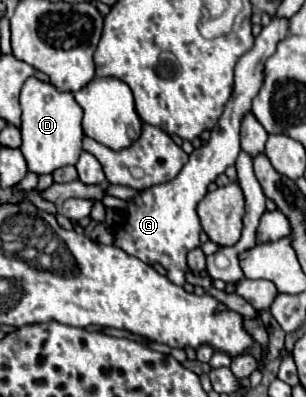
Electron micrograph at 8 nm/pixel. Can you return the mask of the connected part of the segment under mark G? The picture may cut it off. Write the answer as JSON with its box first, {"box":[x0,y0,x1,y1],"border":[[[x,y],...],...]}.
{"box":[114,18,288,286],"border":[[[272,18],[268,26],[262,28],[262,32],[256,36],[254,46],[236,62],[234,68],[234,92],[230,100],[224,106],[224,112],[218,120],[218,124],[210,132],[210,140],[196,148],[190,154],[190,160],[186,166],[178,172],[178,176],[170,182],[146,188],[138,198],[128,200],[130,208],[126,212],[126,220],[120,224],[120,230],[114,232],[114,244],[122,248],[126,254],[140,258],[146,264],[158,262],[166,268],[168,278],[176,286],[184,286],[184,274],[188,272],[186,266],[186,254],[188,250],[200,246],[200,220],[196,214],[198,202],[204,198],[208,184],[216,180],[218,174],[222,174],[228,166],[232,166],[240,154],[240,122],[244,114],[250,112],[252,98],[258,94],[262,80],[264,80],[264,62],[274,54],[280,40],[284,40],[288,34],[288,20],[286,18]]]}

